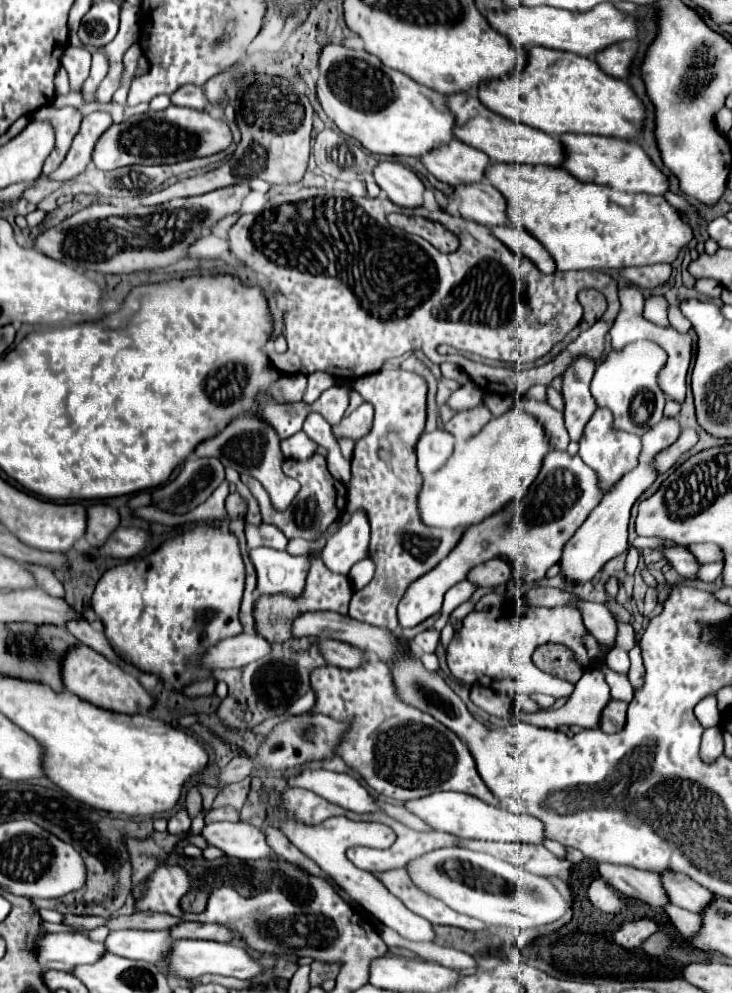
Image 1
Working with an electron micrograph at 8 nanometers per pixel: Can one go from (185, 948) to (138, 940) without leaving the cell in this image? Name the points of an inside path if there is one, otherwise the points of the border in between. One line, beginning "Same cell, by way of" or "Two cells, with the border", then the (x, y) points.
Two cells, with the border (167, 965), (168, 954), (169, 950), (172, 949), (173, 940)

